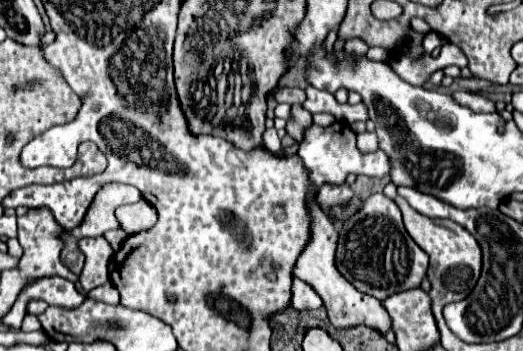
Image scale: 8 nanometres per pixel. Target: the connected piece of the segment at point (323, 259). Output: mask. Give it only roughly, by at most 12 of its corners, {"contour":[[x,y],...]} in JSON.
{"contour":[[310,201],[310,239],[294,277],[322,297],[338,329],[380,333],[390,317],[336,269],[338,231]]}

